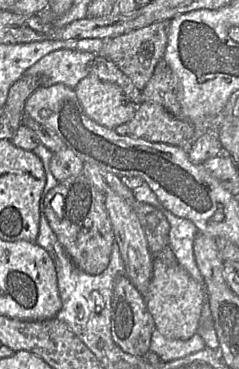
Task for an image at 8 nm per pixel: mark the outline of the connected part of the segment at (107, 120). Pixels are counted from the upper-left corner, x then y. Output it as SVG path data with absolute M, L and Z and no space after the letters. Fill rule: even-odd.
M94 76L80 80L74 92L86 116L109 129L128 124L137 108L118 86Z

